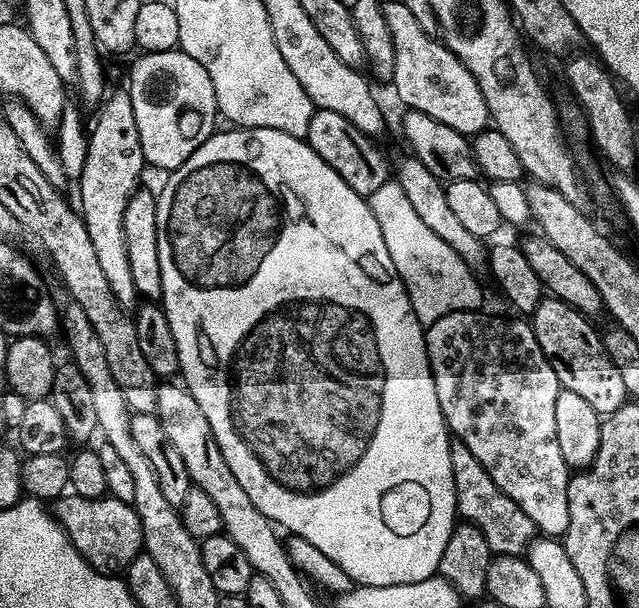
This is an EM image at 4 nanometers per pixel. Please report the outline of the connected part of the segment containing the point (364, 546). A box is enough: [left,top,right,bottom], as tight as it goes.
[156,126,458,586]

